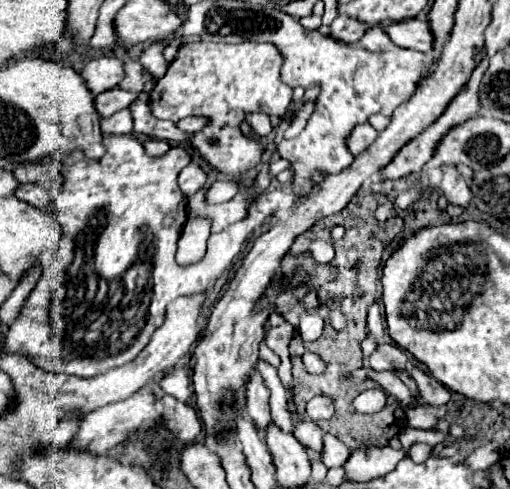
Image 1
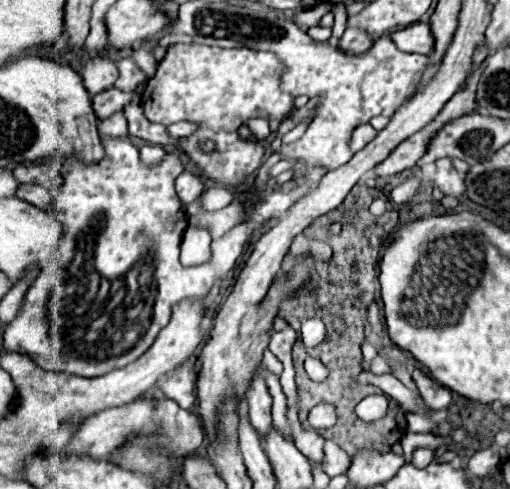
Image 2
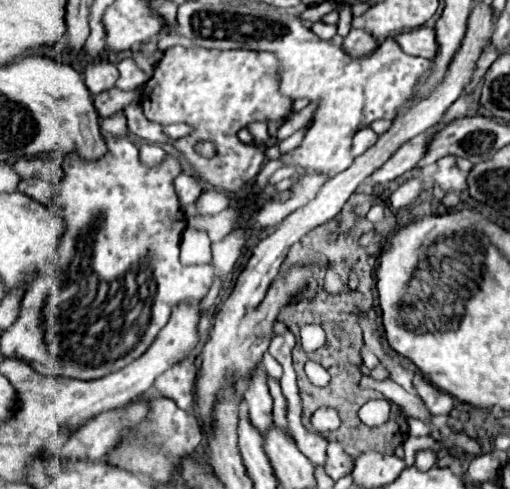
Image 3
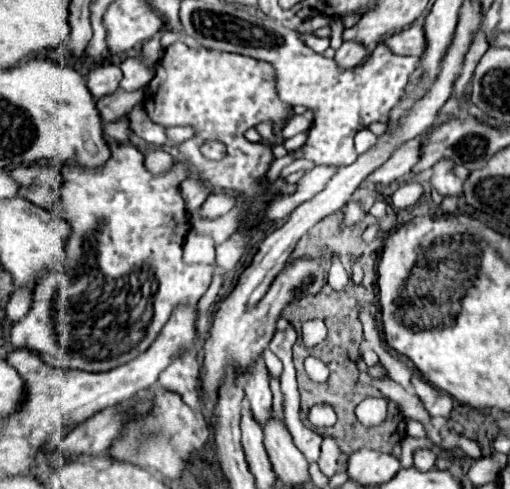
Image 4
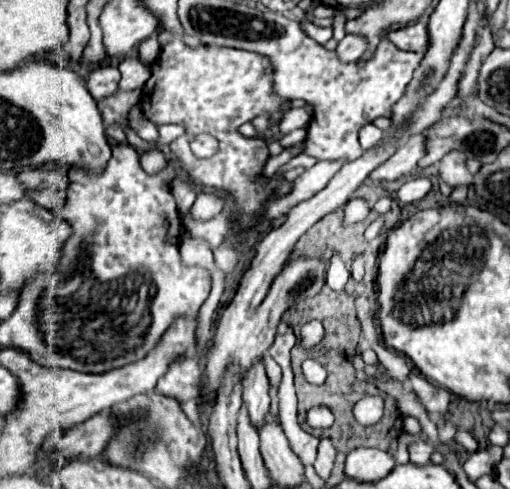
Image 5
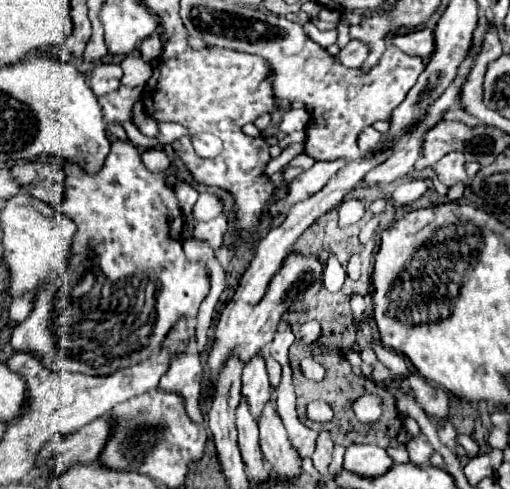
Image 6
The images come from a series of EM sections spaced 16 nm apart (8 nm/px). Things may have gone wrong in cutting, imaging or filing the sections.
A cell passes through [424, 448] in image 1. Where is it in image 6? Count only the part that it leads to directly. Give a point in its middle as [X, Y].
[418, 449]

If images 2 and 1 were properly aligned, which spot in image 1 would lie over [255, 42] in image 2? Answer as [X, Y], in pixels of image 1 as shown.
[255, 35]

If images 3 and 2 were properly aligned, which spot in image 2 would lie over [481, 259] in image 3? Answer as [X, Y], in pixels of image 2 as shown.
[481, 256]

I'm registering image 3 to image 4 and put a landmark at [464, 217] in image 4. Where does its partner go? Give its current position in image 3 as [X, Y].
[468, 210]

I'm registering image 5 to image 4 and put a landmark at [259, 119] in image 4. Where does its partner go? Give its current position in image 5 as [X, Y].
[254, 114]

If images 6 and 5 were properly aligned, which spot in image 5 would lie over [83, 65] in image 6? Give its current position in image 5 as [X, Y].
[81, 71]

